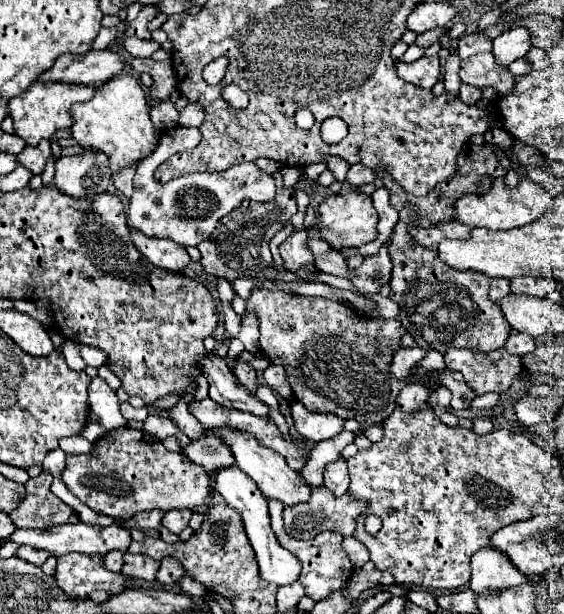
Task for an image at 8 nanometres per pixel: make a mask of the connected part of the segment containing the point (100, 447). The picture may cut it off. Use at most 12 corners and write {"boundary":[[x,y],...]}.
{"boundary":[[133,428],[67,456],[61,480],[123,520],[193,510],[201,466]]}

